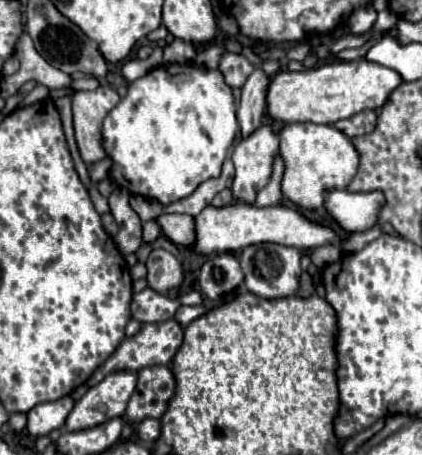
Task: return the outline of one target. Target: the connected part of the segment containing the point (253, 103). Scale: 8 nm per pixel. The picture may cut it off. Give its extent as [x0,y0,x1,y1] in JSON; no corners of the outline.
[237,68,269,138]

